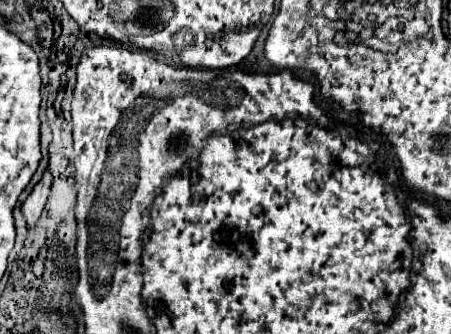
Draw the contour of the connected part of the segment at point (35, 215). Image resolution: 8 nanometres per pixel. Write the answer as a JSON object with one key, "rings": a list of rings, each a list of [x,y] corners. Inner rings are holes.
{"rings":[[[49,169],[45,171],[43,179],[33,187],[31,195],[25,199],[25,203],[21,205],[21,211],[25,215],[25,221],[29,227],[35,227],[35,223],[39,221],[43,209],[45,209],[45,203],[47,203],[47,197],[49,197],[49,191],[51,191],[51,183],[53,183],[53,175],[49,173]]]}

